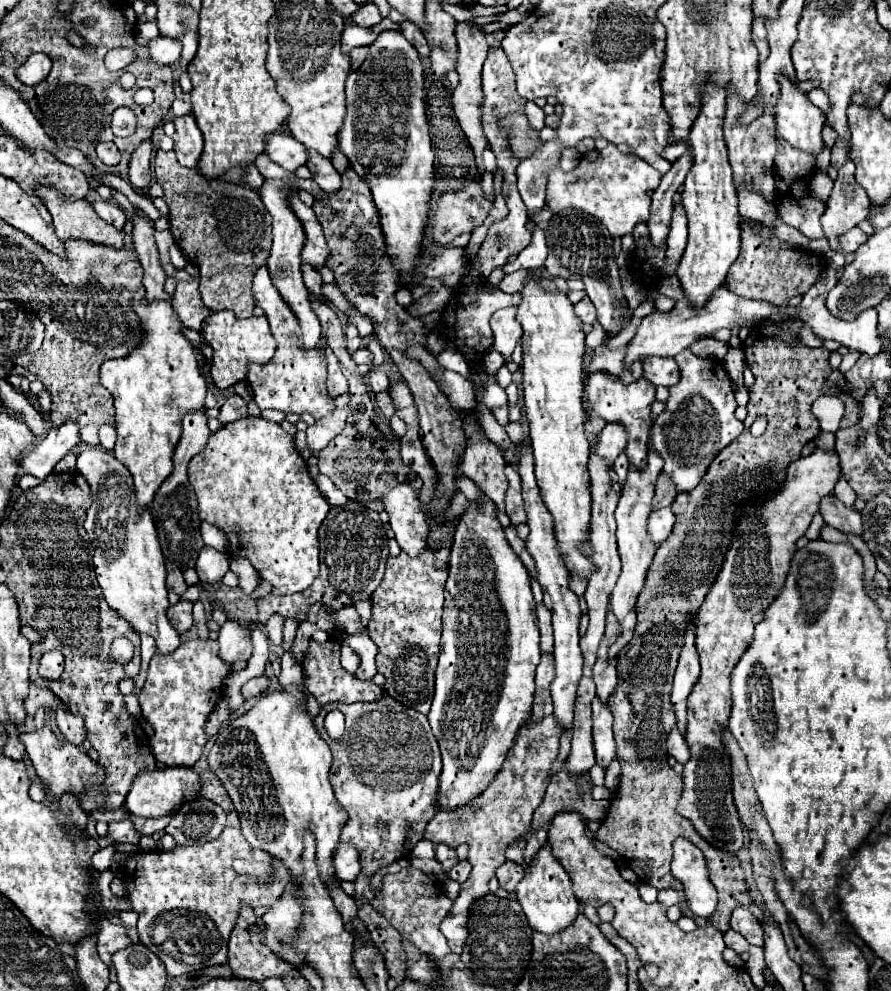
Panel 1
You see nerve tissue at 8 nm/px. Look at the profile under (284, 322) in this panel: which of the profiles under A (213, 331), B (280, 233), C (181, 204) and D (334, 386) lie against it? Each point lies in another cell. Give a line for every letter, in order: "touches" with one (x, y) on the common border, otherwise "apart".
A: touches (273, 351)
B: touches (290, 309)
C: touches (251, 283)
D: touches (325, 378)

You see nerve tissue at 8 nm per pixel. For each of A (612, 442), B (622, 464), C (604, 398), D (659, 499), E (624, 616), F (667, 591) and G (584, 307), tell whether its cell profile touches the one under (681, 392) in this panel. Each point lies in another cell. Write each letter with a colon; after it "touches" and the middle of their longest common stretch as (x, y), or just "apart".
A: apart
B: apart
C: touches (649, 435)
D: touches (670, 481)
E: touches (658, 456)
F: touches (713, 459)
G: apart

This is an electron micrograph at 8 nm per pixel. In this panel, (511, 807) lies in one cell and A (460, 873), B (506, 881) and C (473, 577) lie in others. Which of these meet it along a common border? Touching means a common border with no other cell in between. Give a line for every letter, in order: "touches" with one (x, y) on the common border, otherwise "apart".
A: touches (470, 872)
B: touches (498, 866)
C: touches (493, 777)

